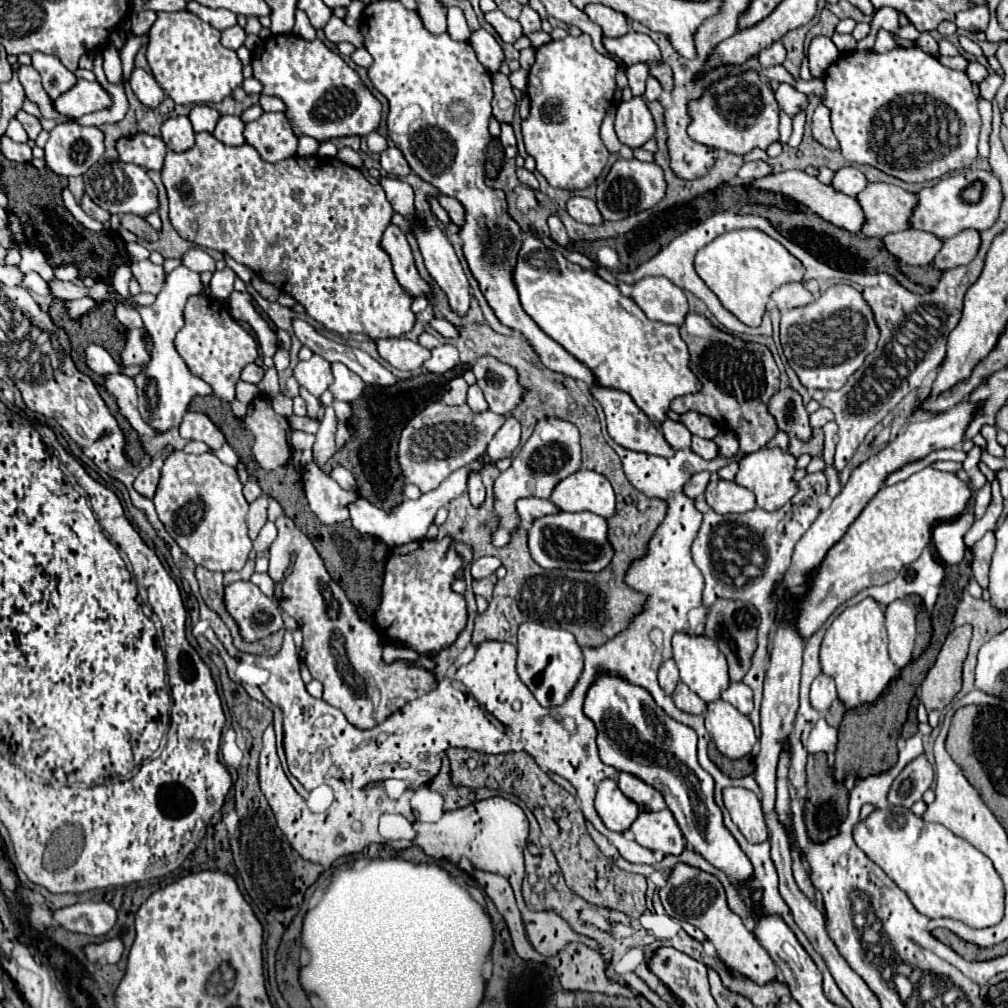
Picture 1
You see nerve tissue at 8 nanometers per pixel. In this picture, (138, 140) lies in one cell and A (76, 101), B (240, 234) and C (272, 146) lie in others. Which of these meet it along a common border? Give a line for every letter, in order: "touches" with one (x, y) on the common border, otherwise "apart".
A: apart
B: touches (163, 160)
C: apart

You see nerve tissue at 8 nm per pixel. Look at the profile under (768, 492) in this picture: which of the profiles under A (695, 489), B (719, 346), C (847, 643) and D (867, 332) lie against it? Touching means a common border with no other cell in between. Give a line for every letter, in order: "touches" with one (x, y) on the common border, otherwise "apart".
A: apart
B: touches (754, 450)
C: apart
D: apart

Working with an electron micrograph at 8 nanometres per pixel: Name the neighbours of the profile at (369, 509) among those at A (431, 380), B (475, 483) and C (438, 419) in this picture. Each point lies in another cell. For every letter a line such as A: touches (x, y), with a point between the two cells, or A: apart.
A: touches (371, 502)
B: touches (467, 478)
C: touches (449, 474)

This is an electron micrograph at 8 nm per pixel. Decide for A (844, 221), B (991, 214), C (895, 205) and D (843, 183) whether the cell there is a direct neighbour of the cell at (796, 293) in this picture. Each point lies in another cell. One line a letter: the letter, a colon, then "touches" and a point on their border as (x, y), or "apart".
A: apart
B: apart
C: apart
D: apart

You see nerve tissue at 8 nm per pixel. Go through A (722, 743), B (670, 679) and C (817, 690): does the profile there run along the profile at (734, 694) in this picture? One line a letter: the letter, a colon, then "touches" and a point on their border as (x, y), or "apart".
A: touches (733, 706)
B: apart
C: apart

